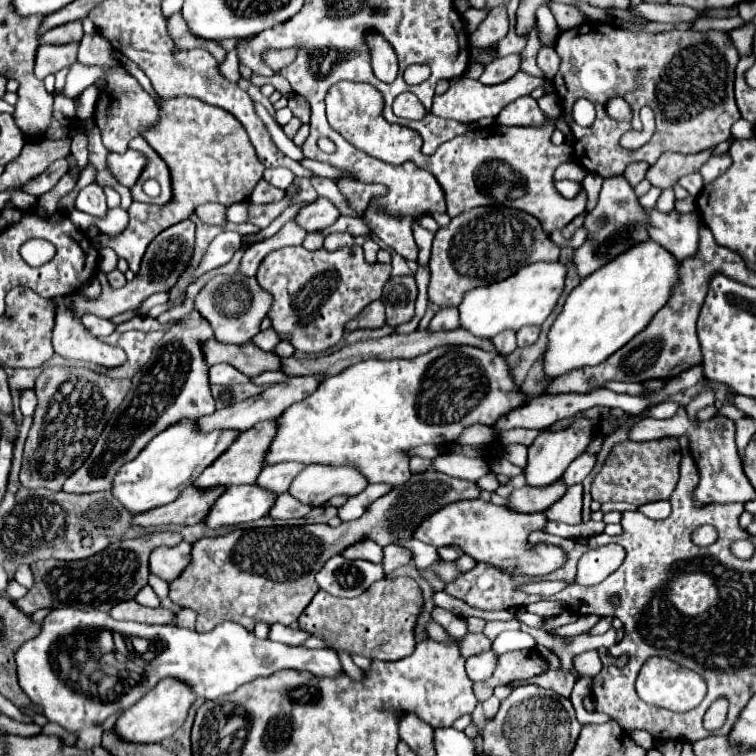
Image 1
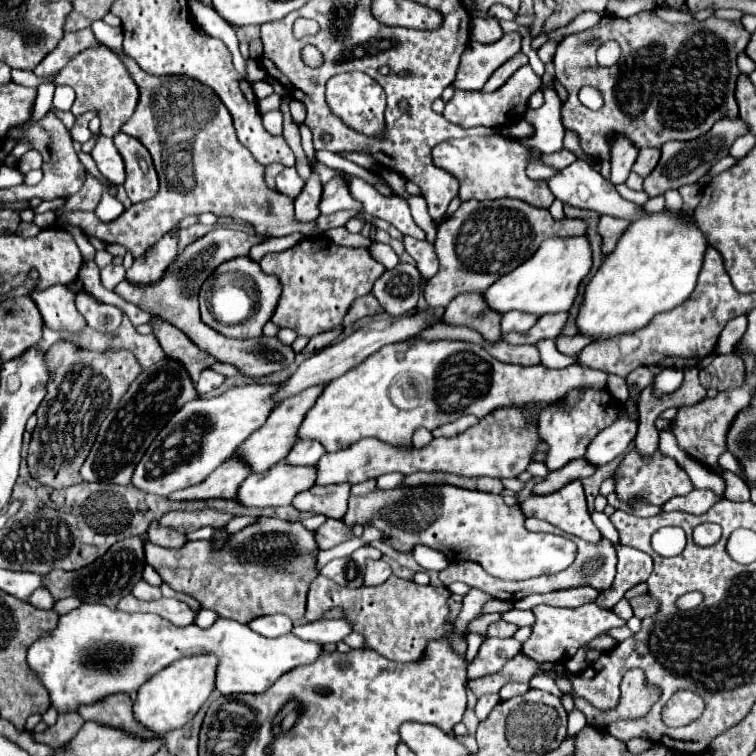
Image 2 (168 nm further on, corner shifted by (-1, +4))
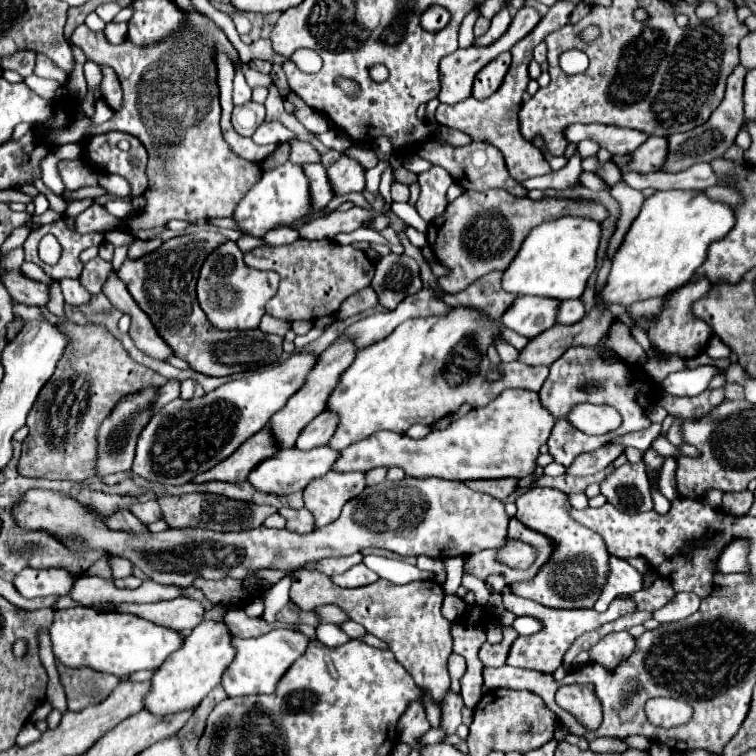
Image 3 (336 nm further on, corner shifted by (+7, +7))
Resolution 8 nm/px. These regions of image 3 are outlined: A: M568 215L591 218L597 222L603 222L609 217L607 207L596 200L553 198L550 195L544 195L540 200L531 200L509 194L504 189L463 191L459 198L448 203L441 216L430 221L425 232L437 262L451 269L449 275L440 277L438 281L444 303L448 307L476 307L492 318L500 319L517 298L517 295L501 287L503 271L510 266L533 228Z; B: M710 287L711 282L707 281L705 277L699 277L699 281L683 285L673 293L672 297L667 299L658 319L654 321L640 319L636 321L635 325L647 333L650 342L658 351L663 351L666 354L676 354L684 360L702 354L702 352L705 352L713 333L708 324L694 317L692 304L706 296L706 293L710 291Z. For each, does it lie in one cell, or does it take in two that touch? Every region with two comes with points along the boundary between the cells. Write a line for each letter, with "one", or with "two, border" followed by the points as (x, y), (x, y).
A: two, border (502, 271), (490, 271), (478, 277), (460, 291), (443, 293)
B: one

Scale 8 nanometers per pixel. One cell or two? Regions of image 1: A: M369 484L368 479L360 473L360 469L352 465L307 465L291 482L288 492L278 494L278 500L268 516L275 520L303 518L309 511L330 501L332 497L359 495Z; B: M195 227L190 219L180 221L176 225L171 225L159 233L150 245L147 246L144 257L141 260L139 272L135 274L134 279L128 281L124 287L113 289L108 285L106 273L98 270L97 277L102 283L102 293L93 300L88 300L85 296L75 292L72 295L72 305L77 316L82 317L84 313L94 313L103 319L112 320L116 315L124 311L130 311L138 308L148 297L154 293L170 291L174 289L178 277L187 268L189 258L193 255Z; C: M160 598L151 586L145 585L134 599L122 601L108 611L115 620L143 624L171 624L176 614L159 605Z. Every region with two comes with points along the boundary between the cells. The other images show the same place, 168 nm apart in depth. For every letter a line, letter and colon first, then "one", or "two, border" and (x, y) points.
A: two, border (288, 492), (301, 501), (307, 501), (315, 506)
B: one
C: two, border (134, 600), (147, 606), (160, 606)

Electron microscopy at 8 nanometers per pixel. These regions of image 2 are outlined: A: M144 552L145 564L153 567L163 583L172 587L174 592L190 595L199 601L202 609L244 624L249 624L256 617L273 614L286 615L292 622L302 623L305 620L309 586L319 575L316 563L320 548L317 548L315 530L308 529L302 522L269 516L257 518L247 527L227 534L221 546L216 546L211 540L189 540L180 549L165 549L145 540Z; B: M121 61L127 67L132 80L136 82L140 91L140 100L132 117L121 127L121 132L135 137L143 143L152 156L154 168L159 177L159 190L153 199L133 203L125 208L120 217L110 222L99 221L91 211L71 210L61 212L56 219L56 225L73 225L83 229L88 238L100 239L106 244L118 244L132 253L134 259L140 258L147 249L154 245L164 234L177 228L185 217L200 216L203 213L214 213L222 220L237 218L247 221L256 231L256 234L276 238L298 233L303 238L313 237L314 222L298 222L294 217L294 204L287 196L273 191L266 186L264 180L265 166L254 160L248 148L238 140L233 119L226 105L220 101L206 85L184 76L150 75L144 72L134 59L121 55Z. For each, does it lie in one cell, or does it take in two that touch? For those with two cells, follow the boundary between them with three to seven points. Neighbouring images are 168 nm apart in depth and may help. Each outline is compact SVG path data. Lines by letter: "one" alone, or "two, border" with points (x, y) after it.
A: one
B: one

